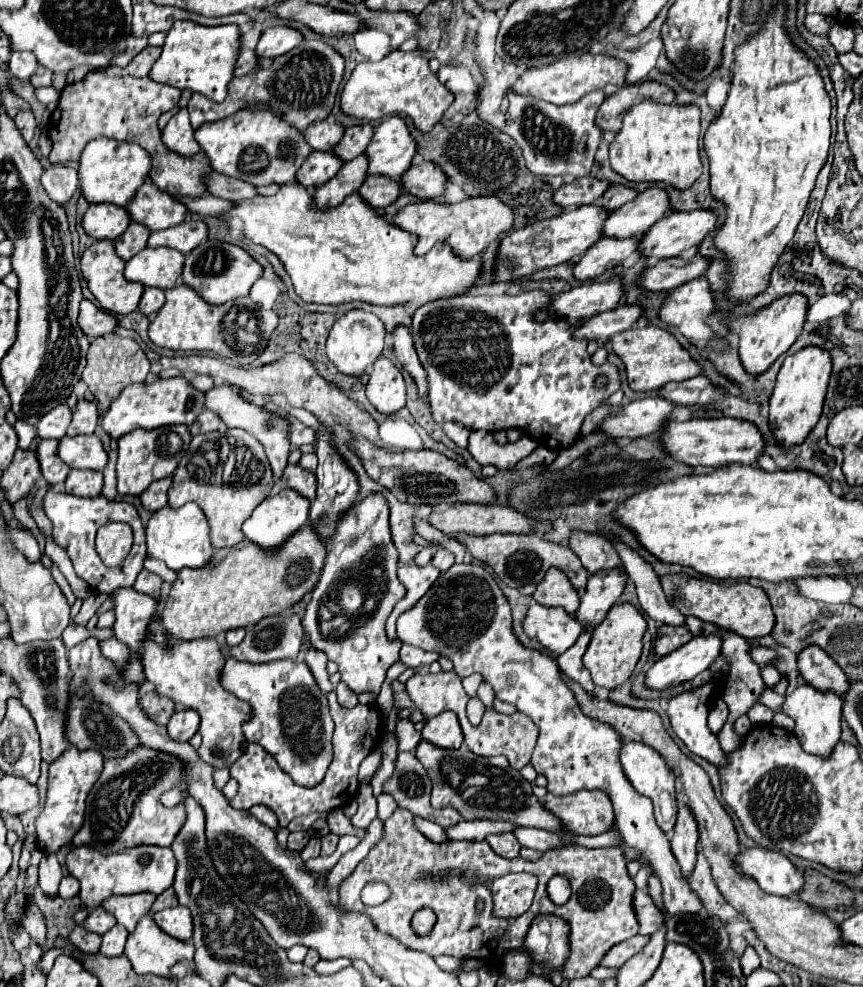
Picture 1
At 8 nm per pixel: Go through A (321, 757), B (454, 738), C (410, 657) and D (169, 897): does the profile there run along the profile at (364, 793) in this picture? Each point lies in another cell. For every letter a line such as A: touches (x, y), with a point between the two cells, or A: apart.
A: apart
B: apart
C: apart
D: apart

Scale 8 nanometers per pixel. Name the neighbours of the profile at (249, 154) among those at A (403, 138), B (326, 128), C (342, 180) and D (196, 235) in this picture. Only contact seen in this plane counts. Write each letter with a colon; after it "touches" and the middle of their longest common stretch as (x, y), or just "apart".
A: apart
B: touches (307, 141)
C: apart
D: apart

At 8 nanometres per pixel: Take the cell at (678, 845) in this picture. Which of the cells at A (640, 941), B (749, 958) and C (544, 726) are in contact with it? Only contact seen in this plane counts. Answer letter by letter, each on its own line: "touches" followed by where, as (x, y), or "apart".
A: apart
B: apart
C: touches (676, 859)

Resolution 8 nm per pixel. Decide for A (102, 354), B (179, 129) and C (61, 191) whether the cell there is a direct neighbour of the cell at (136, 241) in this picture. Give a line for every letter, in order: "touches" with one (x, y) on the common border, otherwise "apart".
A: apart
B: apart
C: apart

